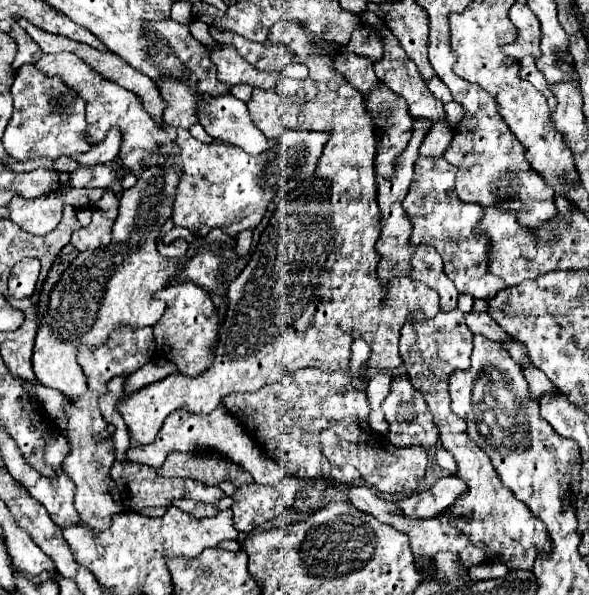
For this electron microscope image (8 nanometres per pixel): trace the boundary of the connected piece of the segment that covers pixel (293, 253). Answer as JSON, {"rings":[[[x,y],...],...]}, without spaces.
{"rings":[[[280,20],[280,22],[276,22],[276,24],[272,26],[268,38],[270,38],[272,42],[280,42],[280,44],[284,44],[286,48],[290,48],[290,50],[294,52],[294,58],[296,58],[294,62],[302,62],[302,64],[306,64],[306,66],[310,68],[310,78],[314,80],[316,90],[320,92],[320,94],[316,96],[316,100],[324,100],[324,112],[322,112],[322,124],[320,124],[320,126],[308,126],[308,130],[322,130],[322,132],[328,132],[328,134],[330,134],[330,140],[324,144],[320,162],[318,162],[318,166],[316,166],[316,174],[312,174],[312,176],[308,176],[306,180],[302,180],[302,182],[298,184],[298,188],[292,190],[292,192],[288,194],[290,200],[286,202],[286,214],[284,214],[284,206],[280,206],[280,208],[282,208],[282,214],[280,214],[278,218],[274,218],[274,220],[270,218],[270,224],[264,228],[264,234],[260,236],[258,246],[256,246],[256,250],[254,250],[252,256],[250,256],[250,262],[248,262],[246,268],[238,274],[238,278],[230,284],[230,288],[228,288],[228,310],[226,310],[224,324],[222,324],[222,328],[220,328],[220,336],[218,336],[220,340],[218,340],[216,350],[214,350],[214,362],[212,362],[212,366],[210,366],[206,372],[202,372],[200,376],[196,376],[196,378],[188,378],[188,376],[184,376],[184,374],[166,376],[164,380],[154,382],[154,384],[148,384],[148,386],[144,386],[142,390],[130,392],[128,396],[124,396],[124,398],[120,400],[118,410],[120,410],[120,414],[122,414],[122,418],[124,418],[126,426],[128,426],[128,432],[130,432],[130,436],[132,436],[132,440],[134,440],[136,444],[150,444],[150,442],[156,438],[158,430],[162,428],[166,416],[168,416],[170,412],[174,412],[176,408],[184,408],[184,406],[186,406],[186,408],[188,408],[190,412],[194,412],[194,414],[210,414],[210,412],[222,402],[224,396],[228,396],[228,394],[232,394],[232,392],[256,392],[256,390],[260,390],[260,388],[266,386],[266,384],[276,384],[276,382],[280,382],[282,376],[294,374],[294,372],[300,370],[300,368],[320,368],[320,370],[324,370],[324,372],[328,372],[328,374],[332,374],[332,370],[344,370],[344,372],[346,372],[346,370],[348,370],[348,358],[350,358],[350,344],[352,344],[356,338],[366,340],[368,346],[370,346],[368,368],[374,368],[374,370],[394,370],[394,368],[400,368],[400,366],[402,366],[402,358],[400,358],[400,354],[398,354],[398,340],[400,340],[400,328],[404,326],[406,316],[408,316],[410,312],[418,312],[418,310],[420,310],[426,318],[434,318],[434,314],[438,314],[438,310],[440,310],[440,306],[438,306],[438,292],[432,290],[432,288],[428,288],[426,284],[414,282],[412,278],[396,278],[396,280],[390,282],[390,290],[384,292],[384,290],[382,290],[382,284],[380,284],[380,280],[378,280],[378,276],[376,276],[376,266],[378,266],[378,262],[380,262],[380,256],[378,256],[378,252],[374,250],[374,244],[376,244],[378,234],[380,234],[380,230],[378,230],[378,228],[380,228],[380,208],[378,208],[378,202],[376,202],[376,174],[374,174],[374,170],[372,170],[372,162],[374,162],[374,154],[376,154],[376,134],[374,134],[374,128],[372,128],[372,118],[370,118],[368,112],[366,112],[364,98],[360,96],[360,92],[358,92],[356,88],[352,88],[340,74],[336,74],[336,72],[332,70],[332,54],[334,54],[336,50],[340,50],[340,48],[338,48],[338,46],[332,46],[332,44],[324,44],[322,40],[310,38],[308,34],[304,34],[302,26],[296,24],[294,20],[292,20],[292,22],[290,22],[290,20]]]}

